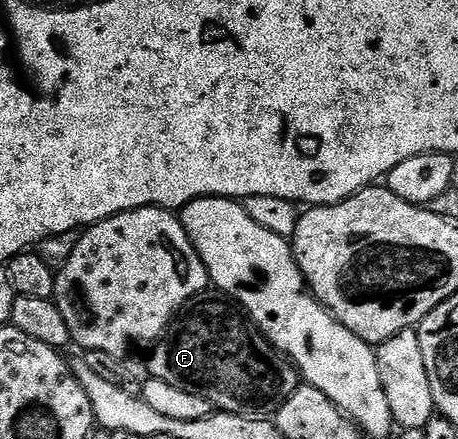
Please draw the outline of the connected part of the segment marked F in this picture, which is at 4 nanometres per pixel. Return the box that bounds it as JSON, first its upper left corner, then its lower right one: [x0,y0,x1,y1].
[145,290,300,418]

